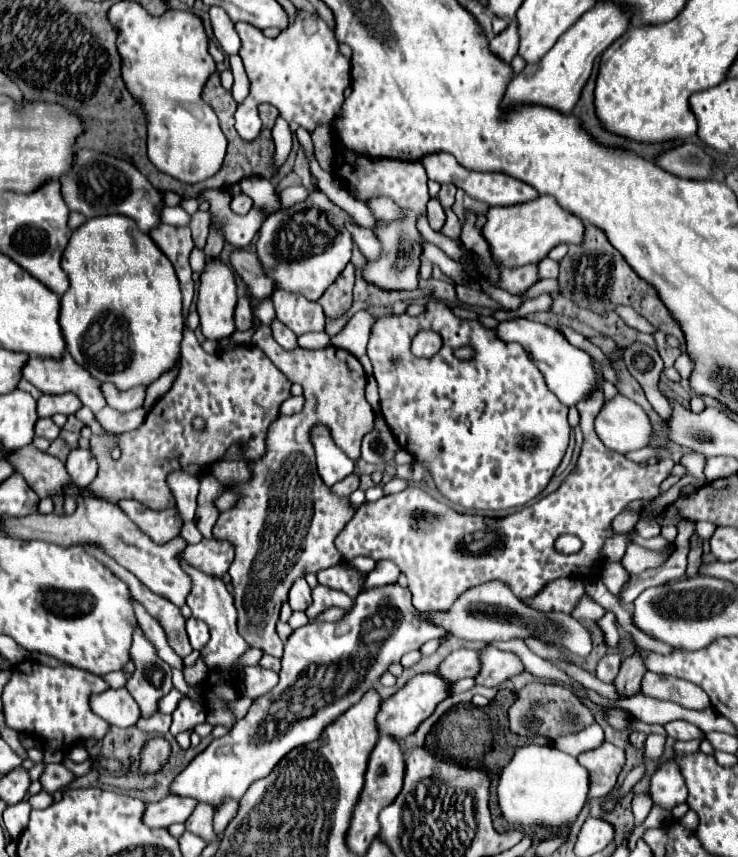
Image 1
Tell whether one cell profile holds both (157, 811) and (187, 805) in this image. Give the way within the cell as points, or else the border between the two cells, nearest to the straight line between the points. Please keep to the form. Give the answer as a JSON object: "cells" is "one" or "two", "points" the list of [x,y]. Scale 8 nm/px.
{"cells":"one","points":[[159,816]]}

